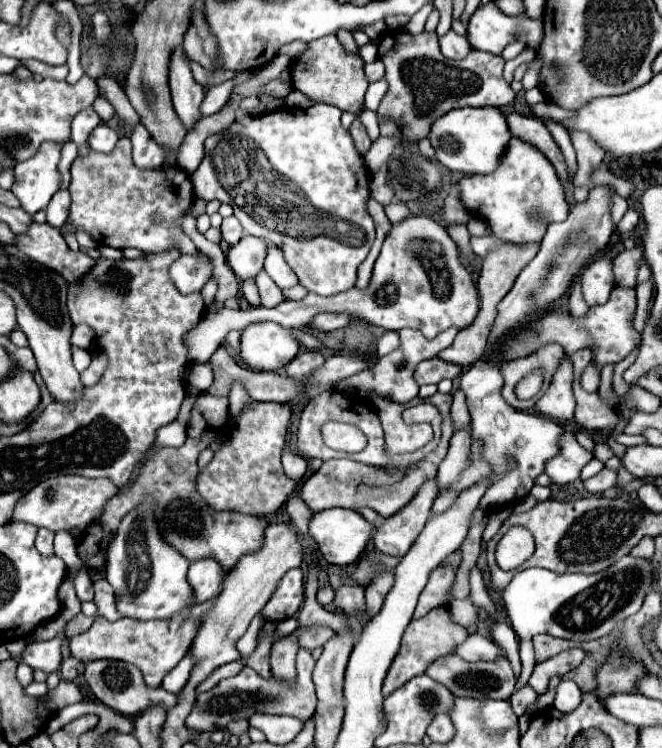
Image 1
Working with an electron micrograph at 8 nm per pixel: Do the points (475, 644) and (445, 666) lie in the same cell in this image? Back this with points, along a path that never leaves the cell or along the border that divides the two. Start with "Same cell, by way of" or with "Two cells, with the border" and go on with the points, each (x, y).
Two cells, with the border (453, 652), (456, 653), (457, 656), (460, 656), (462, 657), (462, 659), (465, 659), (469, 662), (496, 661), (498, 657), (503, 656)

